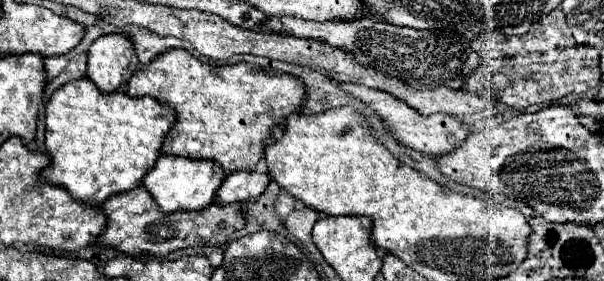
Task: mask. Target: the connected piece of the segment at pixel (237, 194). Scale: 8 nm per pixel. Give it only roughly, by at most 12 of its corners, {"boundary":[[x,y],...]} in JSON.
{"boundary":[[231,173],[215,195],[219,205],[243,203],[251,185],[265,185],[265,177]]}

